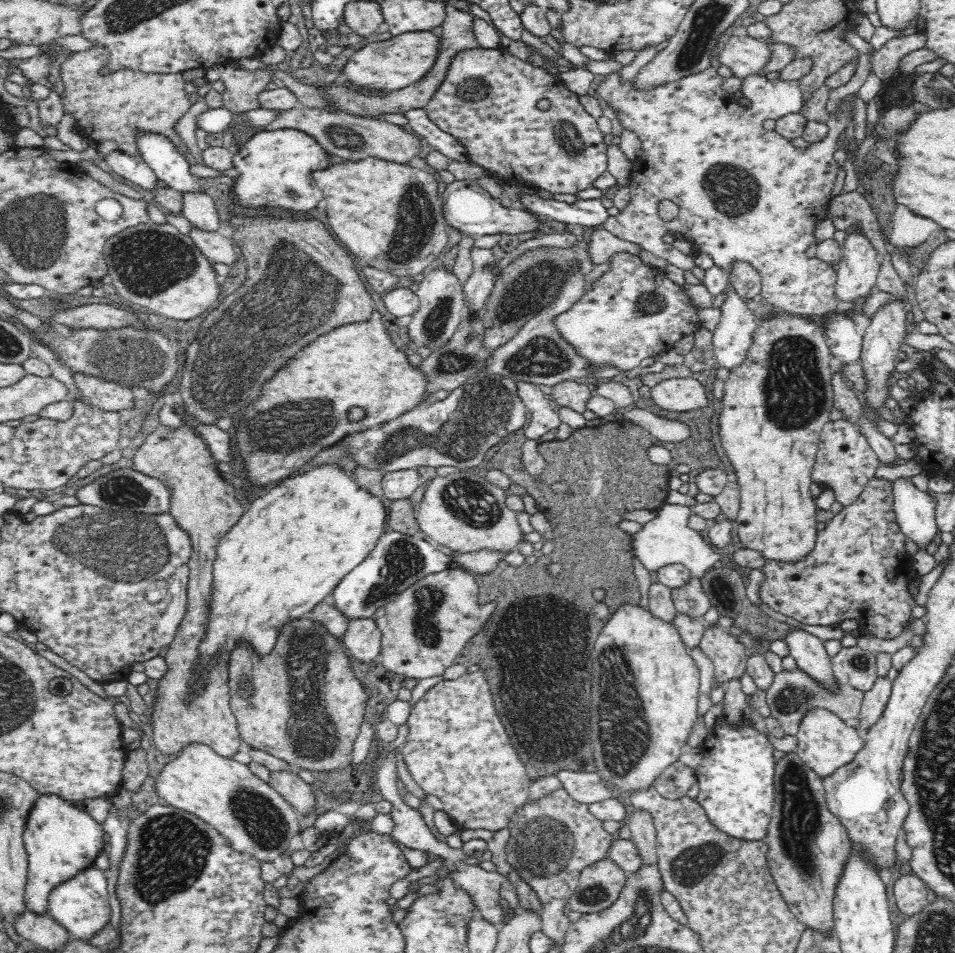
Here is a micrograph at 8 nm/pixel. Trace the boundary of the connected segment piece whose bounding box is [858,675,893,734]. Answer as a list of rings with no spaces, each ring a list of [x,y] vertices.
[[[877,676],[870,690],[864,691],[859,713],[858,730],[866,732],[880,719],[891,694],[893,682],[887,676]]]

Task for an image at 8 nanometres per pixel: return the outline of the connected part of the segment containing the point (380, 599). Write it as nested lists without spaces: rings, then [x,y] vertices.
[[[387,529],[377,540],[374,550],[334,587],[331,600],[350,618],[370,618],[378,608],[391,603],[403,590],[425,576],[451,566],[448,555],[428,539],[415,538]]]

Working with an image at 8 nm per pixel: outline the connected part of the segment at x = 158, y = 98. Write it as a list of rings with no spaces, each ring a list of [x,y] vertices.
[[[96,46],[87,51],[72,53],[72,57],[61,64],[59,76],[65,84],[63,108],[65,112],[71,112],[74,115],[79,132],[90,142],[116,140],[119,149],[128,154],[138,155],[136,141],[134,141],[134,132],[138,130],[158,132],[162,136],[167,136],[176,146],[182,145],[182,140],[174,132],[174,124],[188,112],[191,106],[190,95],[184,91],[185,83],[182,74],[144,72],[131,68],[120,68],[112,72],[108,68],[110,57],[108,48]]]

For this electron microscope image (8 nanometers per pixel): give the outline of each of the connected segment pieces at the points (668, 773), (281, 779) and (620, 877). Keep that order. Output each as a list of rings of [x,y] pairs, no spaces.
[[[674,761],[656,778],[653,786],[656,791],[668,800],[676,800],[686,796],[686,793],[697,782],[697,776],[690,764]]]
[[[270,771],[270,781],[272,785],[291,805],[296,806],[298,814],[304,815],[314,810],[314,796],[312,788],[304,782],[297,772]]]
[[[610,856],[590,864],[579,876],[579,883],[569,898],[568,911],[592,914],[610,908],[623,891],[628,873]]]

